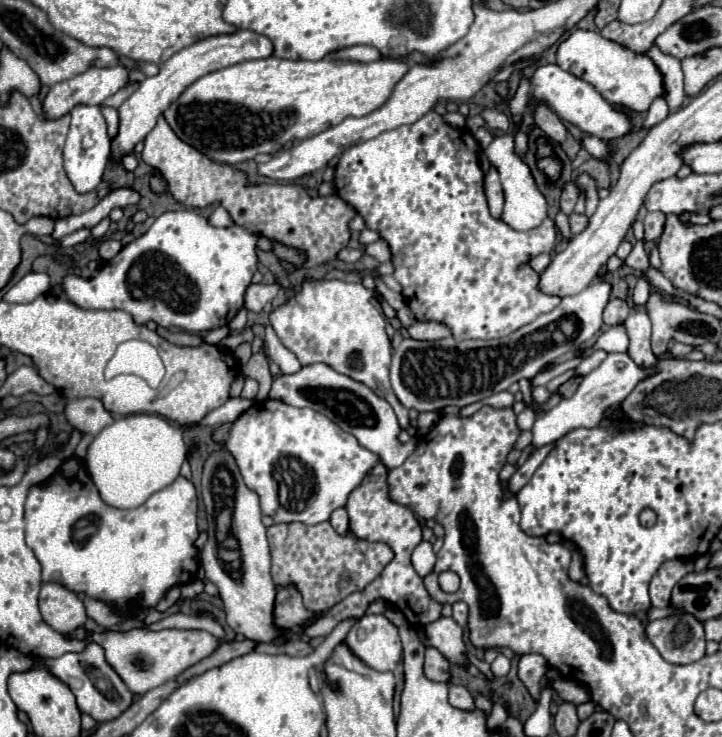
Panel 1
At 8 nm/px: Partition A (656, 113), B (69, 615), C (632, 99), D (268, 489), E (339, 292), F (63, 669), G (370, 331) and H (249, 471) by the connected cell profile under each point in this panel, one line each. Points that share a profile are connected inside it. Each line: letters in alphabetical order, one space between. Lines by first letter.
A
B
C
D H
E G
F

